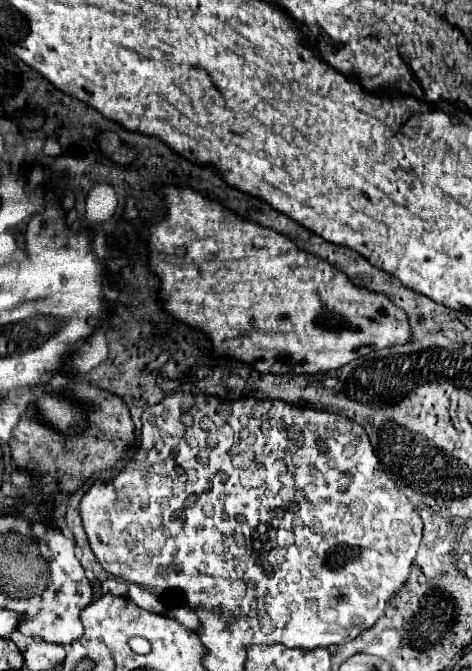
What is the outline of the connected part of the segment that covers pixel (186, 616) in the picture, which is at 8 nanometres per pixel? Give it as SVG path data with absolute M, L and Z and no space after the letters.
M178 607L178 609L172 609L172 611L164 613L164 615L178 619L178 621L180 621L184 627L188 627L190 631L198 631L198 627L200 627L198 615L196 615L192 609L188 609L188 607Z

